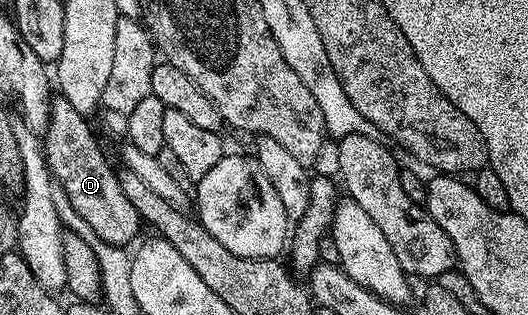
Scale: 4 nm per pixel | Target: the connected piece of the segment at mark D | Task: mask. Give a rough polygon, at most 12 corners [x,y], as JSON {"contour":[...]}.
{"contour":[[49,103],[46,164],[107,244],[141,217],[80,114]]}

